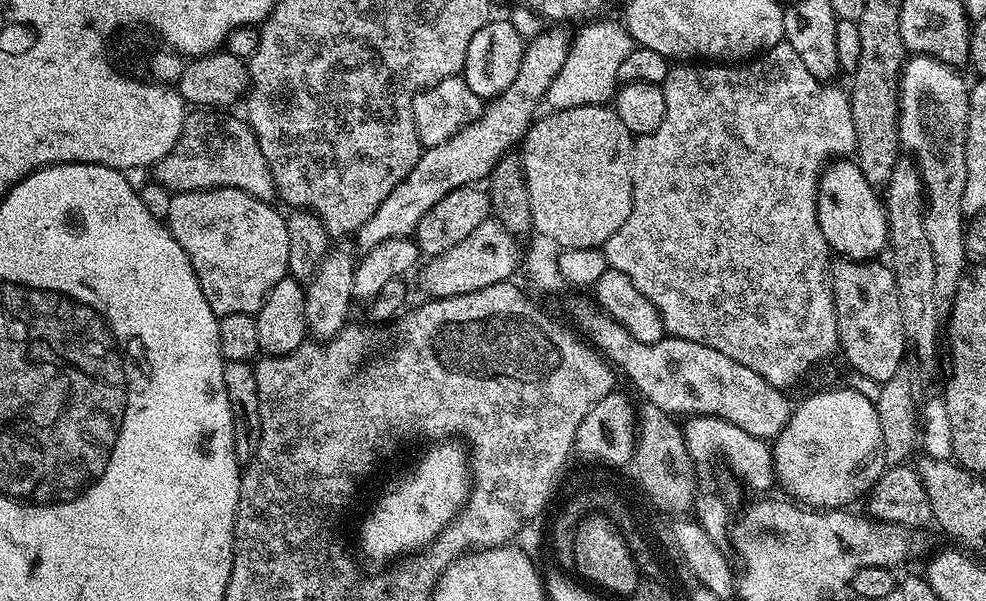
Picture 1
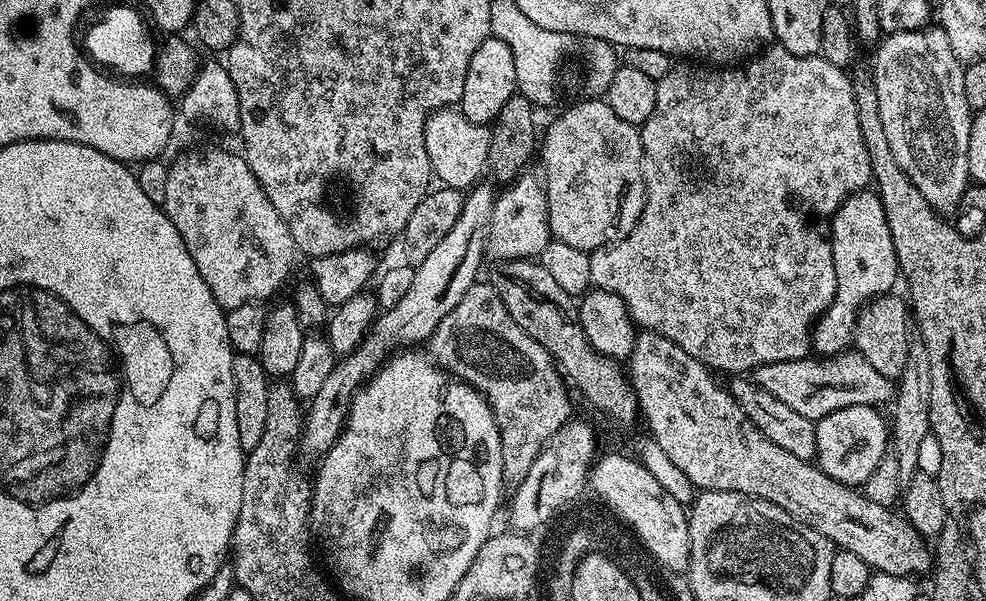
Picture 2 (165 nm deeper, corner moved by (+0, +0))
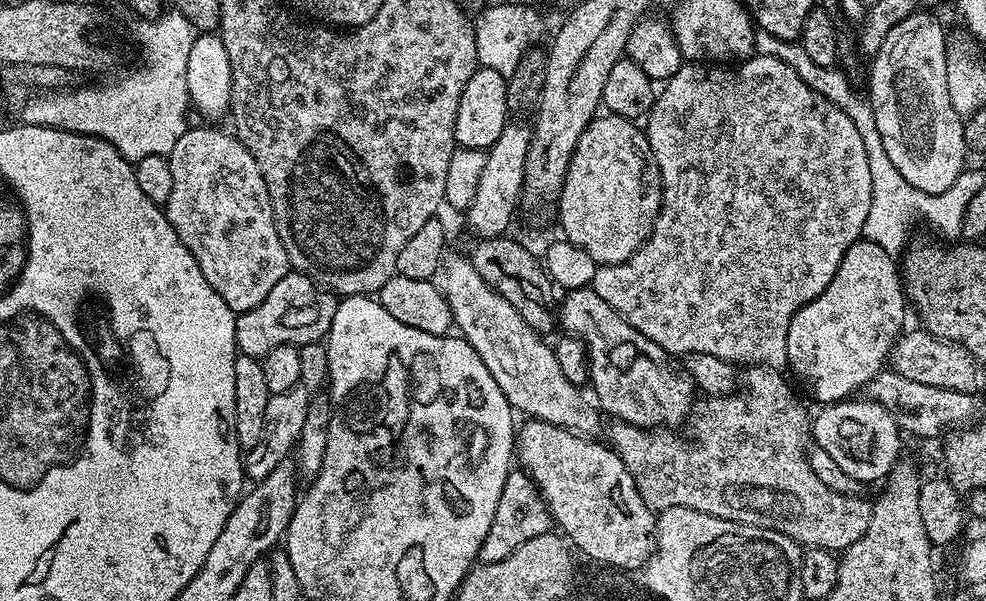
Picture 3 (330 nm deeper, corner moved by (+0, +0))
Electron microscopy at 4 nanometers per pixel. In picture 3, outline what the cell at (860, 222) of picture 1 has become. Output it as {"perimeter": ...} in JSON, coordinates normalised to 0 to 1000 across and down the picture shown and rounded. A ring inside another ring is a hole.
{"perimeter":[[[879,396],[865,403],[854,429],[846,463],[834,489],[807,517],[799,551],[799,606],[813,631],[819,632],[819,646],[839,676],[861,664],[875,647],[891,619],[898,617],[905,591],[905,574],[915,556],[919,488],[914,448],[907,434],[906,421]]]}

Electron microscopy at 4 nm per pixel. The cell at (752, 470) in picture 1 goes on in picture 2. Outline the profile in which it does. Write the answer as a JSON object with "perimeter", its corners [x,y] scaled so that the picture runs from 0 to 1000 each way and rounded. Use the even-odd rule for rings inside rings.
{"perimeter":[[[650,551],[648,557],[646,557],[643,582],[635,596],[635,624],[638,636],[641,637],[641,647],[643,649],[645,667],[649,677],[651,705],[653,699],[654,709],[657,710],[656,724],[663,735],[667,735],[667,742],[671,742],[671,750],[680,760],[680,769],[684,769],[684,775],[688,775],[688,782],[692,782],[692,789],[696,789],[696,795],[700,795],[703,814],[713,815],[715,819],[747,819],[748,822],[757,822],[758,825],[768,825],[777,835],[785,835],[785,842],[793,842],[793,849],[797,849],[797,855],[801,855],[809,869],[822,875],[822,882],[830,882],[830,889],[837,892],[851,917],[870,922],[870,928],[874,928],[874,935],[878,935],[881,945],[887,948],[889,953],[898,952],[904,958],[929,962],[932,960],[932,952],[941,955],[946,950],[947,918],[943,910],[942,900],[934,892],[926,872],[922,872],[920,864],[918,864],[912,850],[906,849],[905,845],[897,845],[888,835],[882,835],[882,832],[876,825],[875,817],[865,815],[861,807],[842,795],[827,770],[813,765],[805,755],[801,755],[801,749],[793,749],[793,742],[781,735],[781,729],[774,725],[765,709],[765,702],[761,702],[761,696],[757,696],[755,677],[742,661],[741,651],[739,651],[735,641],[733,646],[733,642],[725,632],[727,627],[723,624],[718,611],[712,602],[705,599],[700,589],[696,589],[696,582],[692,582],[692,576],[680,569],[680,562],[675,562],[666,552]]]}

